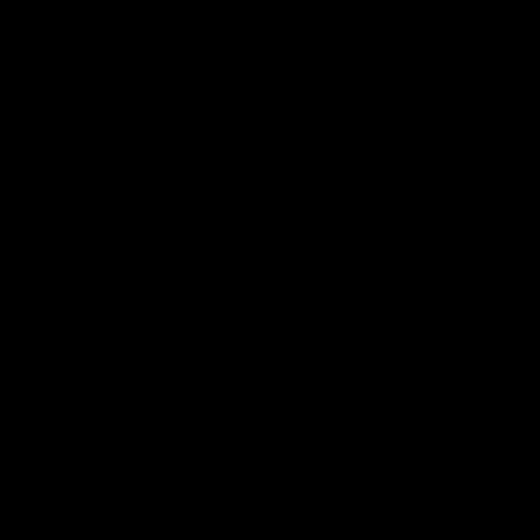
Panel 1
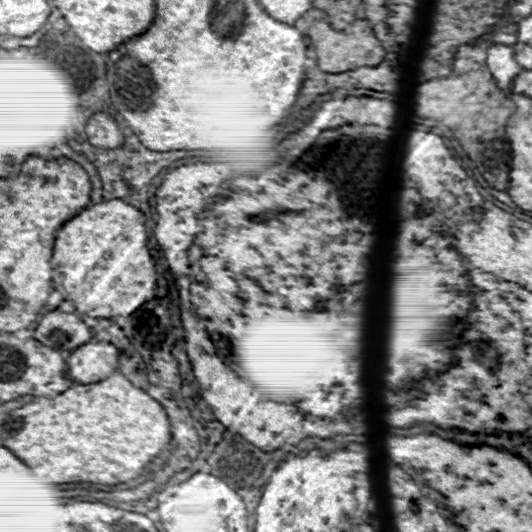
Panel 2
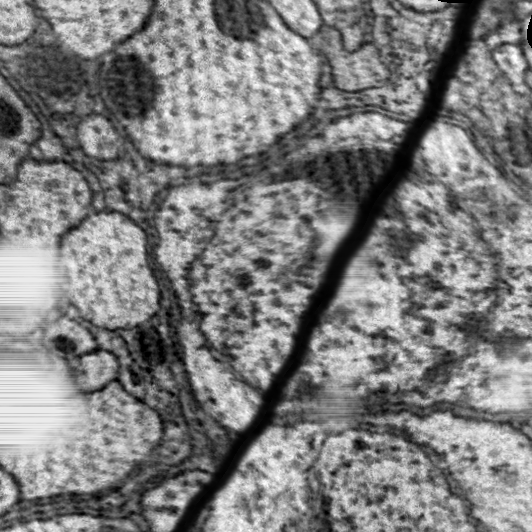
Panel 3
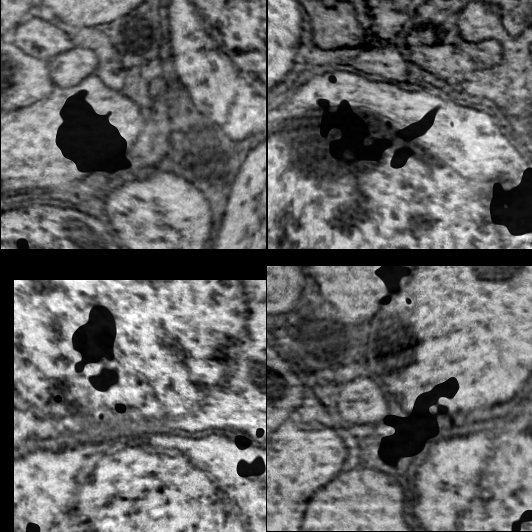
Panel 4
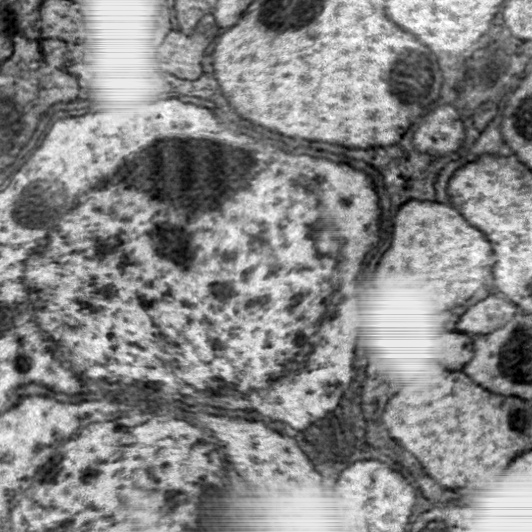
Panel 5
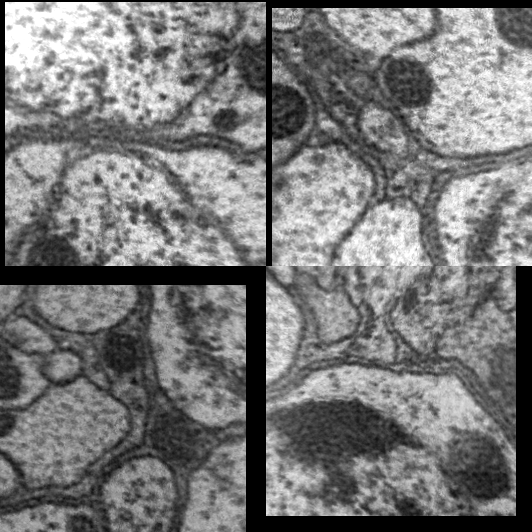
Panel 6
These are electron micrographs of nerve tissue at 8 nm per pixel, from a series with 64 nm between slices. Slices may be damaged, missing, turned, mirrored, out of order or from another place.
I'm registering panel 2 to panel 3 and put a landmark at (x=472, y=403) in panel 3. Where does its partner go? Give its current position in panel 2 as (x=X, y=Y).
(x=462, y=418)

